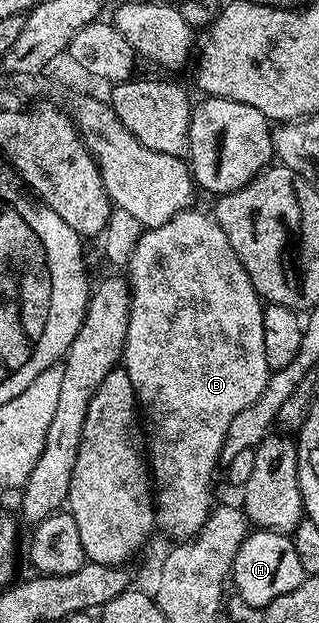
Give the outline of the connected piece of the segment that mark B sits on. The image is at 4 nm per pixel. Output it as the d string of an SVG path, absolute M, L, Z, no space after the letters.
M196 208L179 211L160 226L144 229L131 252L131 259L125 263L125 274L131 288L131 311L129 312L129 332L123 345L122 369L127 371L129 380L133 380L135 400L141 411L141 422L145 427L145 446L149 451L149 469L153 479L153 501L155 503L155 520L158 529L164 530L171 540L188 540L195 537L211 515L211 477L219 466L219 453L225 440L229 424L237 412L244 411L265 392L267 379L272 374L265 360L265 324L263 323L264 303L249 280L237 252L229 244L229 236L220 228L210 213L202 214Z

